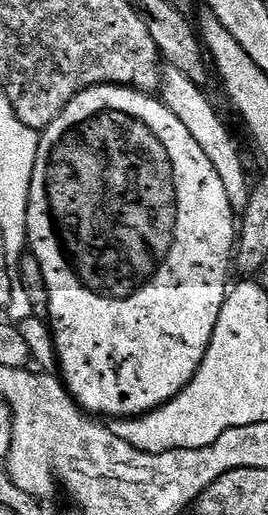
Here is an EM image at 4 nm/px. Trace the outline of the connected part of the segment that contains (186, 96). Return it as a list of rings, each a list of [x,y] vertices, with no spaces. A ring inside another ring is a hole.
[[[170,65],[163,67],[158,91],[159,97],[164,106],[170,108],[170,112],[174,112],[174,116],[178,116],[178,120],[182,120],[186,132],[190,132],[190,136],[194,136],[198,148],[202,148],[202,152],[206,152],[206,160],[210,160],[210,164],[214,164],[214,172],[218,172],[218,177],[221,178],[222,184],[226,188],[226,197],[229,198],[233,211],[242,212],[248,203],[250,189],[250,178],[248,182],[248,174],[244,171],[244,158],[240,155],[240,148],[233,136],[228,132],[227,124],[220,119],[219,112],[212,107],[211,100],[200,90],[203,90],[201,83],[190,80],[190,76],[178,72],[178,68]]]

